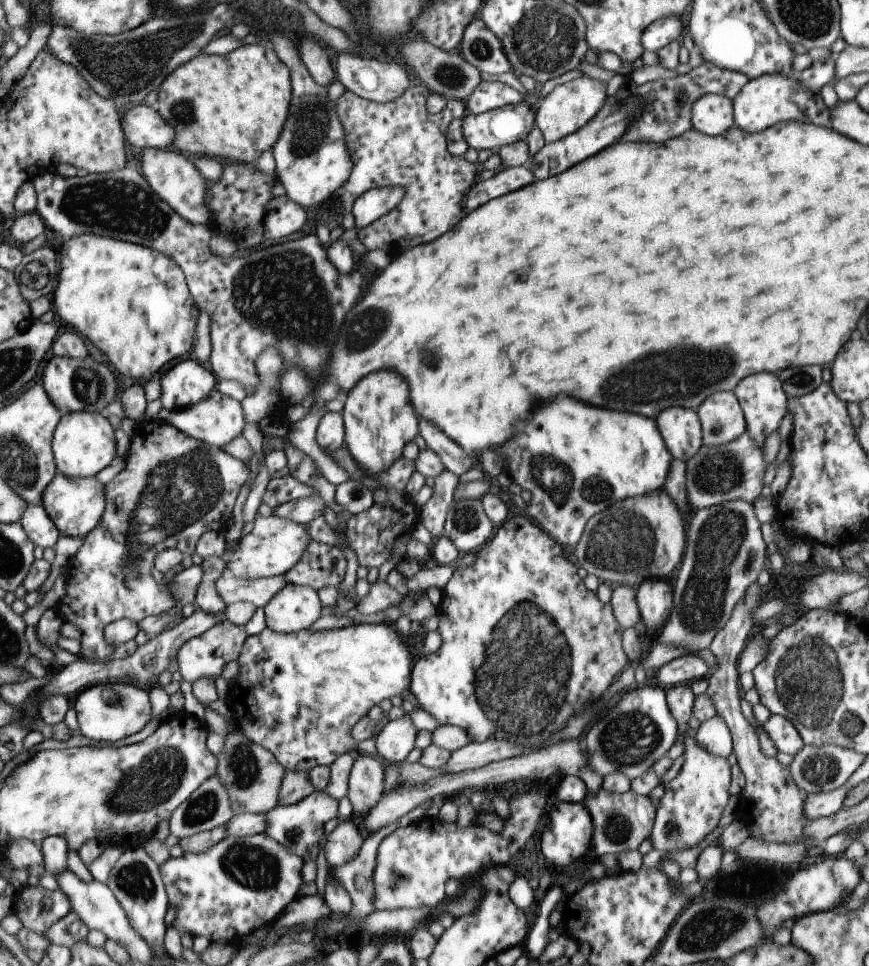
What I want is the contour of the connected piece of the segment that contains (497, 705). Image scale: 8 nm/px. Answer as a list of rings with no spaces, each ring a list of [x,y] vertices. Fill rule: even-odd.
[[[512,516],[506,519],[502,526],[495,529],[492,538],[476,552],[474,564],[466,564],[464,568],[457,565],[453,567],[454,574],[442,589],[442,600],[437,608],[439,618],[437,630],[442,636],[442,646],[434,654],[424,656],[415,662],[411,671],[409,690],[419,702],[420,708],[428,712],[439,725],[454,725],[466,730],[472,742],[484,742],[490,737],[506,739],[504,736],[512,736],[511,740],[526,746],[526,753],[539,749],[544,746],[542,742],[548,738],[550,732],[560,728],[580,706],[600,698],[602,692],[614,682],[614,678],[626,669],[629,660],[622,649],[622,634],[625,629],[618,624],[611,602],[602,602],[596,596],[596,592],[586,588],[583,579],[578,575],[578,568],[562,553],[562,545],[539,525],[533,523],[529,517]]]

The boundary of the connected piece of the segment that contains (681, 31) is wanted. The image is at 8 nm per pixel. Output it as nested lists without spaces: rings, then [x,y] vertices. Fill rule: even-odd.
[[[666,16],[655,20],[641,35],[644,50],[658,52],[672,41],[681,41],[686,31],[684,16]]]

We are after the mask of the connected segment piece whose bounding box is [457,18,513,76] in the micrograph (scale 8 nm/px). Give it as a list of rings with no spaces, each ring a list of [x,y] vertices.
[[[482,18],[467,24],[457,51],[480,72],[504,74],[513,70],[500,39],[492,32]]]

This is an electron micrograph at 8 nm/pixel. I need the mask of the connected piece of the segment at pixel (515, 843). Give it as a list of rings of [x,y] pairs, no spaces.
[[[545,790],[524,792],[509,800],[510,816],[504,819],[502,834],[494,834],[478,824],[460,828],[456,823],[444,824],[428,816],[382,838],[378,846],[374,869],[374,908],[393,911],[401,908],[430,907],[439,909],[448,896],[444,886],[448,880],[476,879],[488,866],[508,866],[509,858],[516,854],[536,832],[547,796]]]

